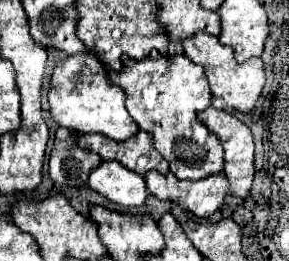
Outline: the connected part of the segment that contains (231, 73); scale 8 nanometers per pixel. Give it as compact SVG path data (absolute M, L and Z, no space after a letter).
M196 33L188 41L182 41L182 47L184 47L184 53L192 61L200 63L206 69L206 77L208 77L214 99L218 99L224 105L230 105L242 113L250 113L254 109L254 105L264 89L264 81L266 81L264 63L260 57L258 59L252 57L244 65L240 65L240 63L236 63L232 49L228 49L228 45L222 45L218 41L218 37L208 35L208 33Z

